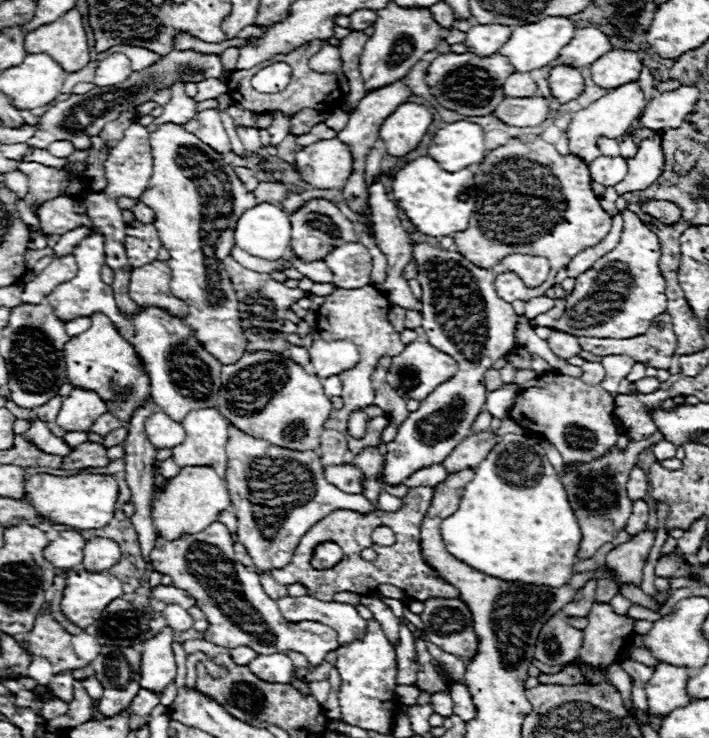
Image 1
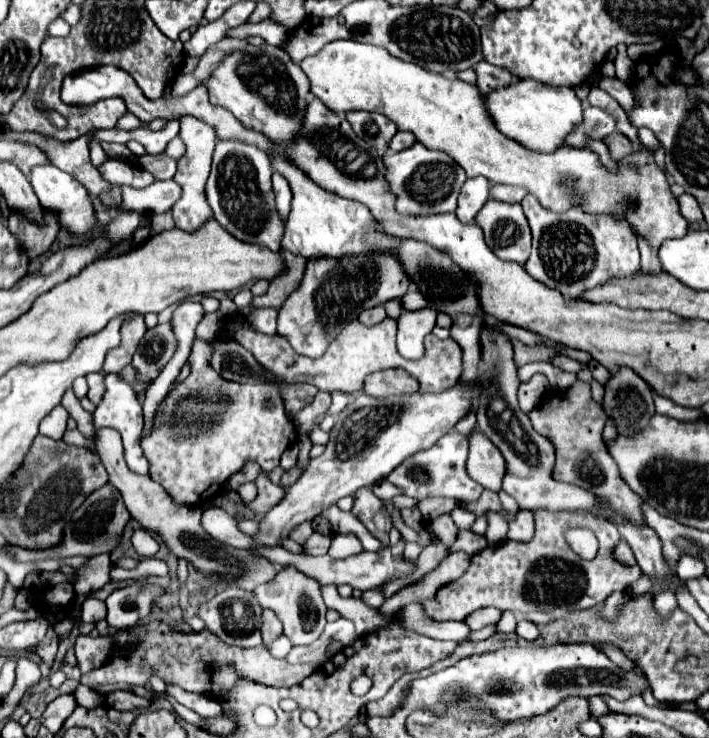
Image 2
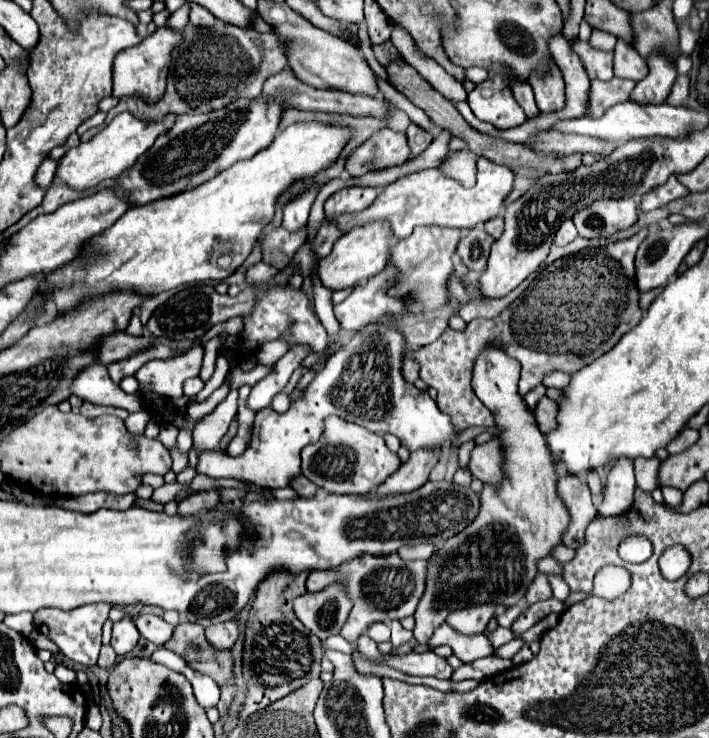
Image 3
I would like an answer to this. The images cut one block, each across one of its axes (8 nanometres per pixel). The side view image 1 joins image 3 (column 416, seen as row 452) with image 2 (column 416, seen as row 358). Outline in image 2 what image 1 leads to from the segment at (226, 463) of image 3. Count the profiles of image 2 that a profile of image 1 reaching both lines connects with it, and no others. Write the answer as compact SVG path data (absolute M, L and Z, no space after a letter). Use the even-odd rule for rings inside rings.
M450 432L444 434L428 452L418 452L416 456L400 464L400 468L394 468L388 480L398 488L402 488L406 496L418 500L436 498L436 496L454 498L454 500L478 500L484 488L480 488L480 484L476 484L468 476L466 458L468 458L468 440L458 432Z

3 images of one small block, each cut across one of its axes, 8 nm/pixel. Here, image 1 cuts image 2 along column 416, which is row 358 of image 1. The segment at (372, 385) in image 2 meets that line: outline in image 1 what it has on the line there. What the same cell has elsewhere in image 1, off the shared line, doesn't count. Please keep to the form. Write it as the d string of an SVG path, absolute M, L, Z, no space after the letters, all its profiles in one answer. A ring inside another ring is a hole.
M380 358L374 374L372 374L372 386L374 386L374 404L380 406L386 414L388 420L392 420L394 424L404 422L404 418L408 418L408 408L404 398L400 398L396 394L396 390L392 386L386 384L386 372L388 372L388 362L390 358Z

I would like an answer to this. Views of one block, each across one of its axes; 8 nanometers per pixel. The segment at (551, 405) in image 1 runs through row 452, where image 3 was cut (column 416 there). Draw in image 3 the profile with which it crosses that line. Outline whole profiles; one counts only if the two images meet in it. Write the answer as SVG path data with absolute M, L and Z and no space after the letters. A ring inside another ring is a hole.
M398 554L376 558L376 556L360 556L352 562L342 564L338 570L330 572L312 572L308 576L306 588L308 592L318 592L328 588L330 584L344 584L344 590L348 592L348 598L352 598L352 614L348 614L348 620L340 632L344 640L354 644L360 634L366 632L366 628L374 622L390 624L392 620L402 620L406 616L412 616L416 610L416 604L424 592L424 578L426 578L426 560L414 560L404 562Z

